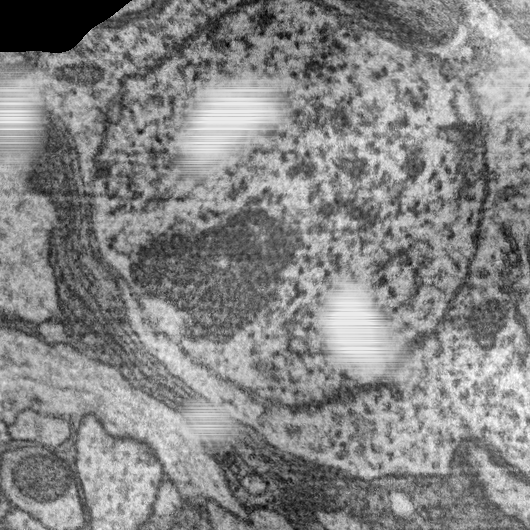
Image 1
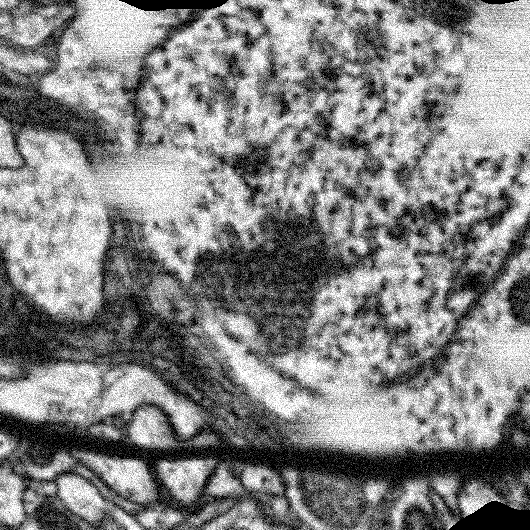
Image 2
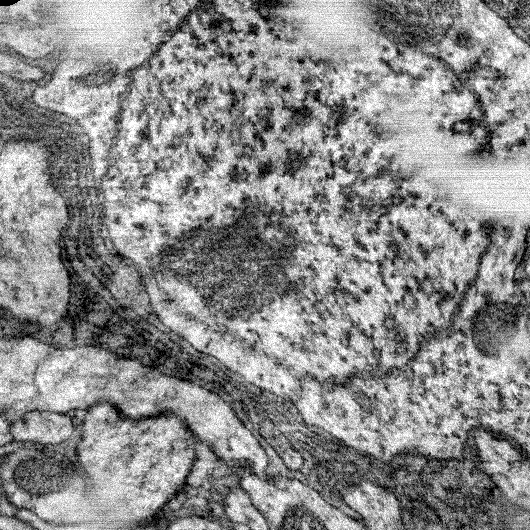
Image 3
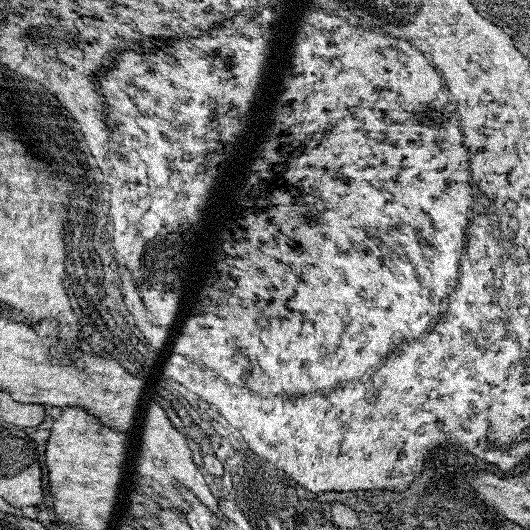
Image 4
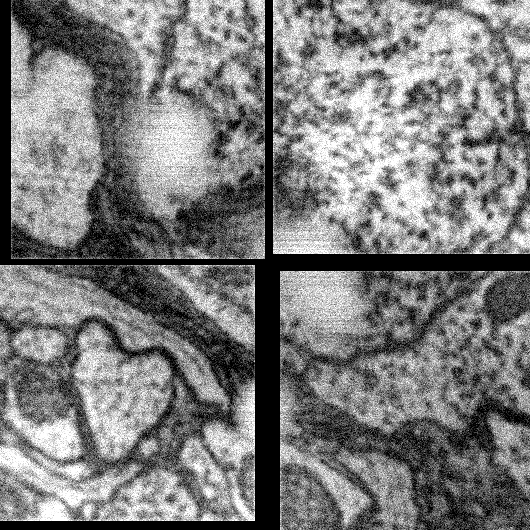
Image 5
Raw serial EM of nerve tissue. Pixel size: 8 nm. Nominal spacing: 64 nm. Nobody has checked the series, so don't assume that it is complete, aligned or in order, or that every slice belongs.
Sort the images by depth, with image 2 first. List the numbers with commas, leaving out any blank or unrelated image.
2, 5, 3, 1, 4

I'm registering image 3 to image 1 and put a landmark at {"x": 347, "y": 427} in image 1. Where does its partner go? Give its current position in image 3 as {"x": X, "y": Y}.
{"x": 370, "y": 410}

